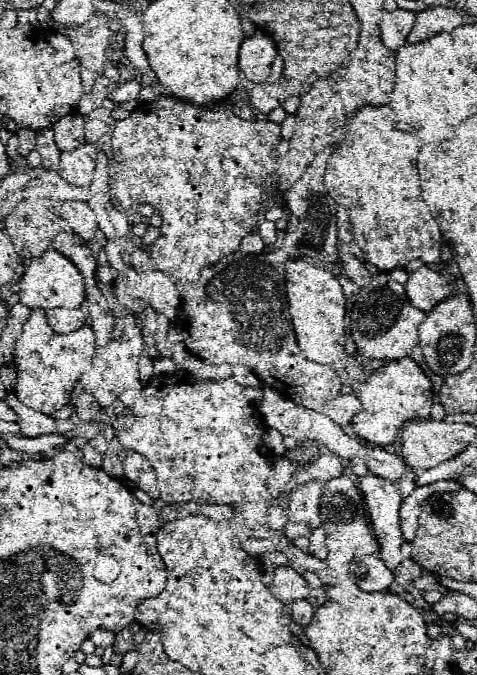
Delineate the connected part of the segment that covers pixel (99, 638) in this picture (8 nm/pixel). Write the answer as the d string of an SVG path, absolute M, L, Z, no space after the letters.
M96 630L96 632L90 636L90 640L92 640L94 646L98 646L98 648L108 648L108 646L112 644L112 640L114 640L114 634L108 632L108 630Z

